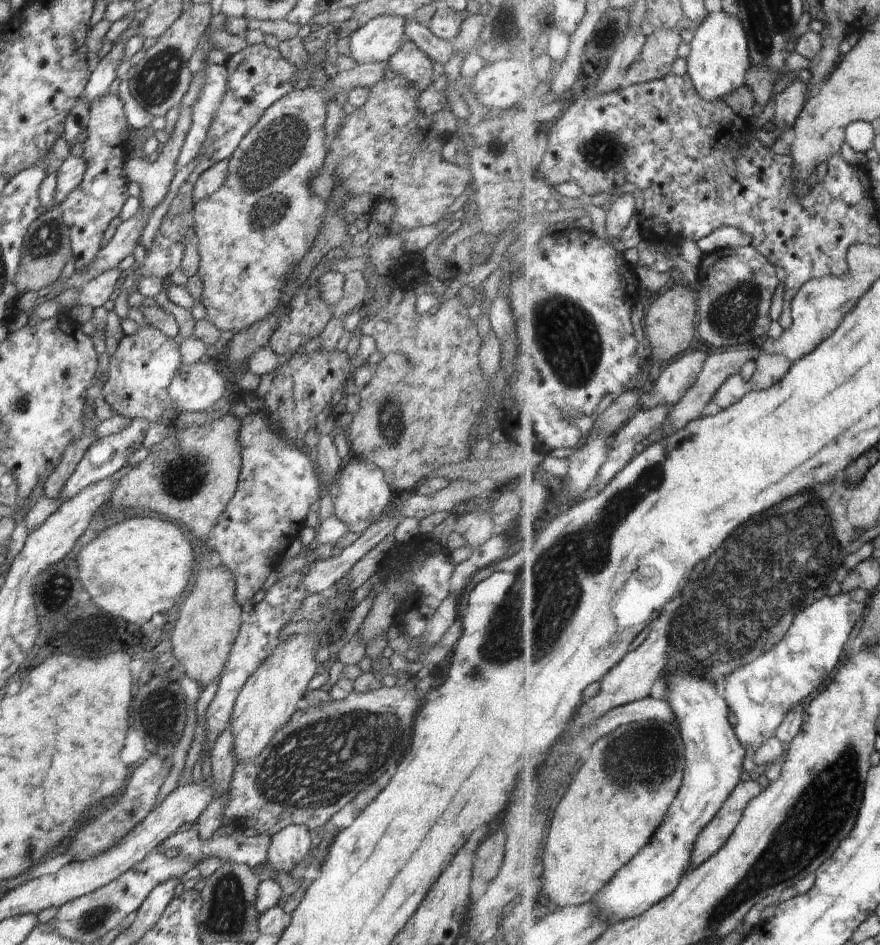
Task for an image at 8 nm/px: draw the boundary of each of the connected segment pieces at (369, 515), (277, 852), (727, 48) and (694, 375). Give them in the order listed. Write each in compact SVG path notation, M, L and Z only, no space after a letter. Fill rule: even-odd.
M358 458L350 460L341 467L339 494L333 499L335 517L341 520L350 531L361 535L372 523L381 519L394 491L385 479L384 472L375 464Z
M290 825L271 836L267 864L274 872L286 872L300 864L311 850L312 836L304 825Z
M726 12L712 13L696 31L691 42L689 75L698 91L709 101L724 100L729 94L748 84L746 74L754 66L751 57L748 33L737 16Z
M694 349L688 355L680 357L680 360L671 361L654 381L652 392L646 393L642 408L677 405L696 384L709 356L706 352Z

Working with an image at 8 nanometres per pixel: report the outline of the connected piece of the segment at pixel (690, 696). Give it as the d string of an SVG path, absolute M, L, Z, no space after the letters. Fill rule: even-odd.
M681 671L670 679L666 678L665 689L665 698L674 707L677 722L681 726L683 739L687 744L687 771L680 794L672 804L667 818L664 819L663 826L656 831L655 838L616 875L616 878L594 900L599 904L601 915L608 917L611 924L620 922L622 919L643 915L650 908L655 907L656 904L676 892L683 882L684 875L694 867L693 852L700 834L720 814L724 804L743 782L742 774L744 774L744 764L748 758L748 748L742 744L735 726L732 726L732 722L728 718L732 711L723 691L706 678L696 677L694 673L682 673Z

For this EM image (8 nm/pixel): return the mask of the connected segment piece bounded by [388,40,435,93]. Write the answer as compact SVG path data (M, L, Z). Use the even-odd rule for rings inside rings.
M405 40L402 48L388 60L389 66L396 74L403 76L410 84L424 92L435 80L432 70L433 62L416 44Z

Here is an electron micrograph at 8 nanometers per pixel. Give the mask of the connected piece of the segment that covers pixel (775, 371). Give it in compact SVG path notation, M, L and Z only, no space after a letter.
M764 353L756 363L757 368L750 381L750 387L754 391L763 391L782 382L795 362L783 354Z

